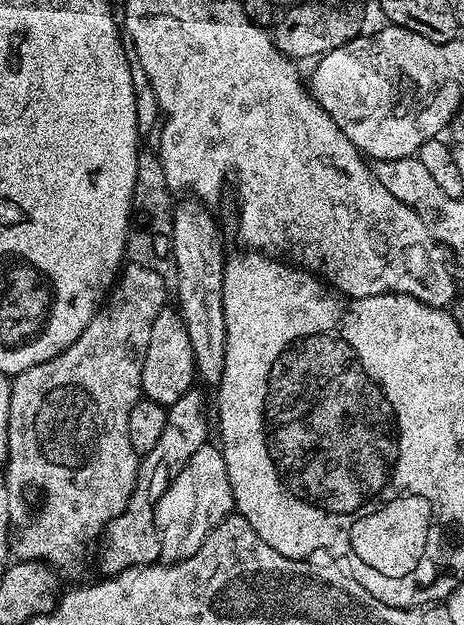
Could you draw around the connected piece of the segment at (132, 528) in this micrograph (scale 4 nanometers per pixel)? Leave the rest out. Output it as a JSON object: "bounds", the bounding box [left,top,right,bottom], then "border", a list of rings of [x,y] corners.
{"bounds":[98,389,208,576],"border":[[[190,389],[187,394],[180,396],[180,400],[176,400],[176,404],[169,406],[164,432],[160,435],[160,440],[156,440],[156,448],[141,455],[136,484],[126,511],[119,518],[113,518],[100,538],[102,551],[98,554],[98,566],[103,570],[103,575],[113,576],[133,566],[152,566],[161,559],[158,529],[154,523],[154,506],[169,488],[170,481],[182,471],[182,464],[190,459],[190,454],[208,442],[206,402],[197,390]]]}

